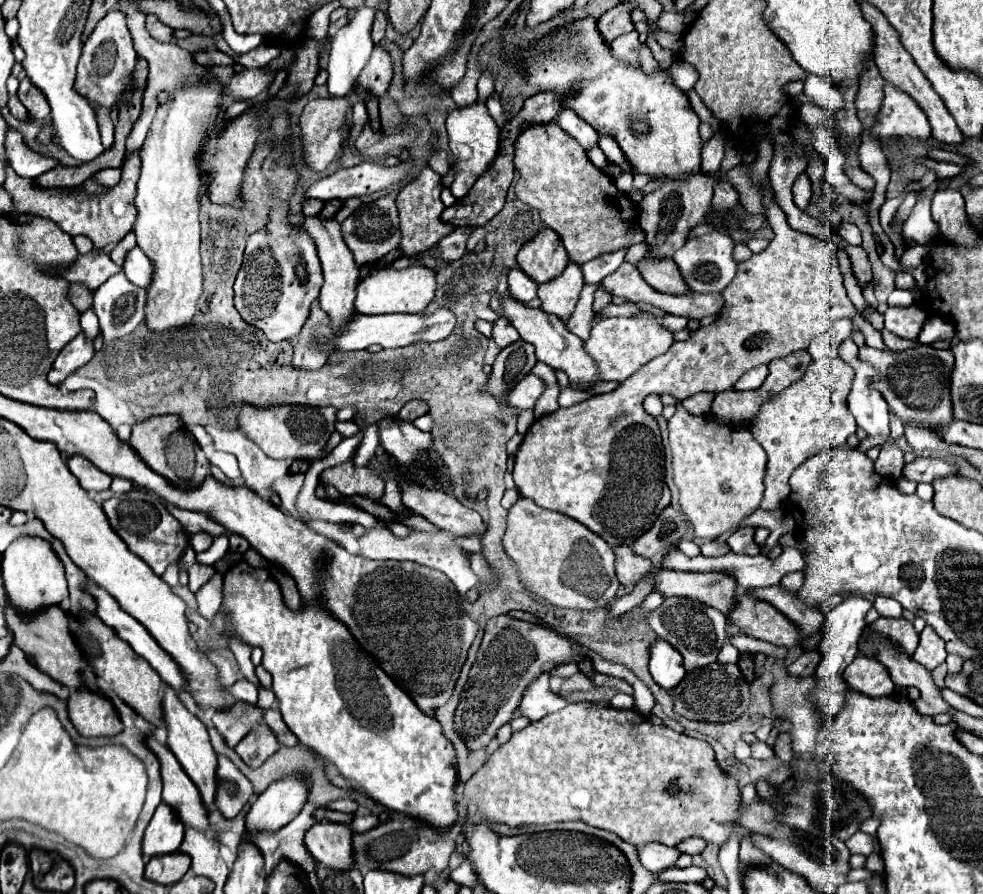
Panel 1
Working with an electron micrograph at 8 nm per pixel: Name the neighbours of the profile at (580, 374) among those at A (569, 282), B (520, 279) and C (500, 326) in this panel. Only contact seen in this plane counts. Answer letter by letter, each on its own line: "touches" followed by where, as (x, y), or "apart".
A: touches (553, 314)
B: touches (510, 291)
C: touches (513, 326)

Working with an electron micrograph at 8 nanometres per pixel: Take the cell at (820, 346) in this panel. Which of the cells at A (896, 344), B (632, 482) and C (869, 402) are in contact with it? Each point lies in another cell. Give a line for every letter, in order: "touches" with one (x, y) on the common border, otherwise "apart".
A: apart
B: touches (825, 331)
C: touches (841, 343)

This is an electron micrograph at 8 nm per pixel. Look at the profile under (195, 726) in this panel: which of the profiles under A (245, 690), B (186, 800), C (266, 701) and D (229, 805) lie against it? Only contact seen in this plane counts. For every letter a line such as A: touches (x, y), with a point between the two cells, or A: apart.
A: apart
B: touches (188, 776)
C: apart
D: touches (215, 778)

